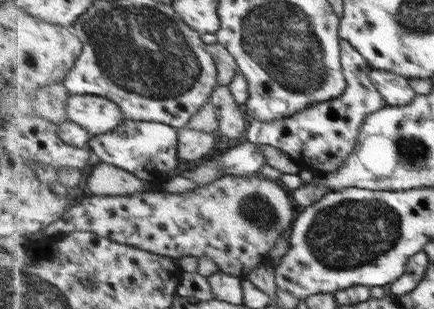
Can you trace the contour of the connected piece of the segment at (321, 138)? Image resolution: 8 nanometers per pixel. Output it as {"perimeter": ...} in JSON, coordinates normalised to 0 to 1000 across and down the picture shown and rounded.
{"perimeter":[[[786,123],[788,210],[802,282],[793,307],[763,327],[721,340],[671,379],[634,392],[574,395],[567,443],[594,469],[624,469],[659,495],[673,521],[698,550],[728,563],[772,560],[790,540],[829,456],[832,414],[850,372],[876,359],[894,340],[876,291],[857,265],[857,210],[848,191],[813,152],[797,126]]]}

